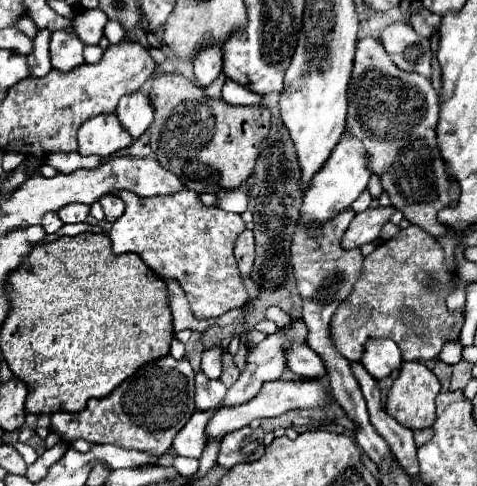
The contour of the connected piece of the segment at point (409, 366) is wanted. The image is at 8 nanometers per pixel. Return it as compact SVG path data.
M407 361L407 363L403 363L399 377L395 379L393 387L387 393L385 411L409 429L431 427L431 423L435 421L435 397L439 391L441 391L441 383L431 369L427 369L419 361Z

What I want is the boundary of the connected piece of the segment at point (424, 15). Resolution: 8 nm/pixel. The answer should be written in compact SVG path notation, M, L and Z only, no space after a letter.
M423 9L423 11L415 13L415 15L411 15L409 23L411 23L411 27L413 27L419 35L423 35L425 39L431 39L431 35L437 33L437 29L439 29L439 25L441 25L441 17L439 17L439 15L433 15L433 13L429 13L429 11Z

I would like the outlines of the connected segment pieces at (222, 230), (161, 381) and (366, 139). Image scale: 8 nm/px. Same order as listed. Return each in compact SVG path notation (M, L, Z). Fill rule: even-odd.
M189 189L151 199L131 195L131 191L115 193L125 203L123 217L109 231L115 255L137 253L161 279L179 281L197 319L221 317L229 309L247 305L249 295L233 257L235 239L245 231L241 215L205 207L199 203L199 195Z
M171 355L159 357L143 365L131 379L123 381L113 393L103 399L89 399L87 407L79 413L53 413L51 431L55 431L63 443L71 445L77 439L89 443L107 445L115 443L119 447L165 453L177 431L195 413L193 403L193 369L187 359L173 359Z
M379 39L357 41L347 127L363 141L371 171L381 177L391 205L435 239L449 233L447 225L439 223L437 213L445 207L455 207L459 201L459 185L447 173L447 163L437 147L437 119L439 95L427 77L415 71L401 71L385 53Z

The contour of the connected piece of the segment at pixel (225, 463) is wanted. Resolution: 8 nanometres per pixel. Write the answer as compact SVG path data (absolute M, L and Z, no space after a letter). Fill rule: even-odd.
M243 427L239 431L225 435L217 455L217 465L221 465L223 469L231 469L237 463L251 463L259 459L265 451L263 435L265 433L261 427L259 429Z

